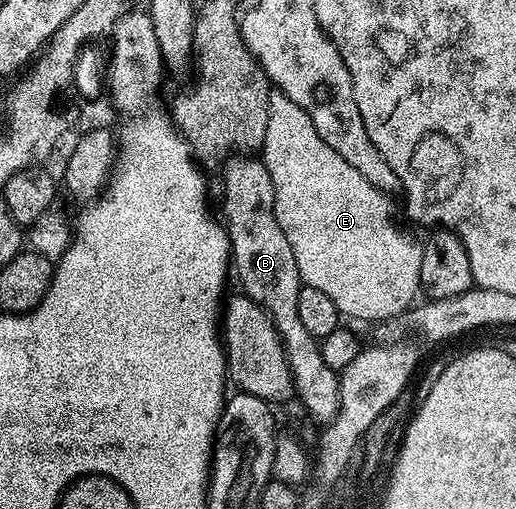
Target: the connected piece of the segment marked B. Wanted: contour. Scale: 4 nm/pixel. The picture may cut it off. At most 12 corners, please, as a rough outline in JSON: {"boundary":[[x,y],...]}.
{"boundary":[[257,156],[225,159],[235,278],[283,340],[296,401],[329,424],[340,377],[299,317],[303,283]]}

